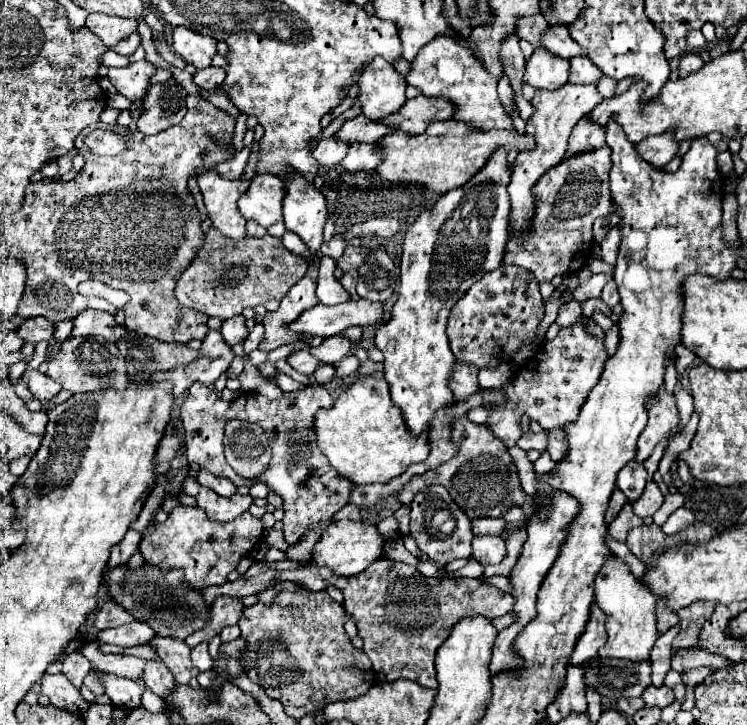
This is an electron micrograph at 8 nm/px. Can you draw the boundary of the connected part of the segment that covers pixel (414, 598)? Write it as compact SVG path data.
M390 558L376 560L368 566L368 570L356 576L332 576L329 568L314 568L309 565L298 570L276 572L268 570L256 578L240 576L234 582L226 582L222 586L210 586L202 590L202 598L206 606L210 606L220 596L242 598L270 586L274 580L296 580L312 591L324 590L328 586L338 586L344 594L344 606L350 614L354 614L358 636L364 640L364 652L372 660L376 672L382 672L388 680L408 678L426 688L436 688L436 670L434 670L434 654L438 646L448 638L452 626L468 614L482 614L486 618L504 616L514 608L514 596L502 592L500 588L480 580L480 578L448 578L436 580L422 576L416 566L400 564Z

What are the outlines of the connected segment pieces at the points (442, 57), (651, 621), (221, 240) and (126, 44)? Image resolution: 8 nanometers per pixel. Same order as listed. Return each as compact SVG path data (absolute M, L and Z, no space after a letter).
M440 36L428 42L420 52L418 58L412 62L412 70L406 76L406 82L418 88L428 98L444 98L454 104L454 120L466 122L470 128L476 130L492 130L492 128L512 128L512 118L504 112L494 76L490 76L482 64L472 56L472 52L460 46L456 40Z
M616 554L606 558L602 570L598 570L594 580L596 592L594 600L606 614L606 632L608 642L598 650L600 658L624 658L624 660L648 660L650 648L658 638L656 630L656 598L642 586L642 582L630 574L626 562L622 562Z
M212 230L206 234L202 248L196 252L194 260L190 262L190 266L182 272L178 284L176 284L176 298L182 306L194 308L206 316L218 316L222 320L232 318L236 314L242 314L244 308L248 306L258 306L264 304L272 298L282 300L286 296L286 292L306 274L308 262L300 256L290 254L284 246L280 238L272 238L270 234L266 234L264 238L252 238L246 236L240 242L230 242L226 236L222 236L218 230Z
M134 32L134 34L130 34L128 38L120 40L120 42L114 46L114 52L118 52L118 54L132 54L138 46L140 46L140 34Z

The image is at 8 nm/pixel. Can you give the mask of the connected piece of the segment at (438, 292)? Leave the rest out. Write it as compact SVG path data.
M498 148L498 150L488 158L486 166L482 166L482 170L480 170L474 178L470 178L470 182L466 182L466 186L460 186L458 190L450 190L450 192L446 192L446 194L444 194L444 196L432 206L432 210L424 210L424 212L416 218L416 222L408 228L408 232L406 232L406 236L404 236L402 256L400 256L400 292L398 292L398 300L396 300L396 304L394 304L394 308L392 308L390 318L388 318L388 320L376 330L376 338L374 338L374 342L376 342L376 346L378 346L378 348L382 350L382 354L384 354L384 380L390 384L390 396L392 396L392 402L394 402L394 406L400 408L402 418L404 418L404 422L406 422L406 428L408 428L410 434L414 434L414 436L426 434L426 432L432 428L430 422L432 422L434 414L436 414L438 410L450 408L450 406L454 404L454 394L452 394L448 382L450 382L450 374L452 374L452 370L454 370L454 362L456 362L456 358L454 358L454 354L452 354L452 350L450 350L450 342L448 342L448 334L446 334L448 316L450 316L452 306L454 306L454 304L456 304L456 302L468 292L468 288L470 288L474 282L478 282L478 280L482 278L482 274L496 270L496 268L500 266L500 262L502 262L502 256L504 256L502 250L506 248L506 242L508 242L508 212L510 212L510 198L508 198L508 192L506 192L508 182L510 182L508 150Z

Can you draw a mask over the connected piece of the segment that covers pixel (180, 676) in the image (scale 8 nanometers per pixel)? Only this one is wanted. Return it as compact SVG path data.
M156 636L150 642L156 646L158 656L170 668L176 682L186 684L186 680L190 680L190 648L186 646L186 642L170 638L170 636L166 638Z

